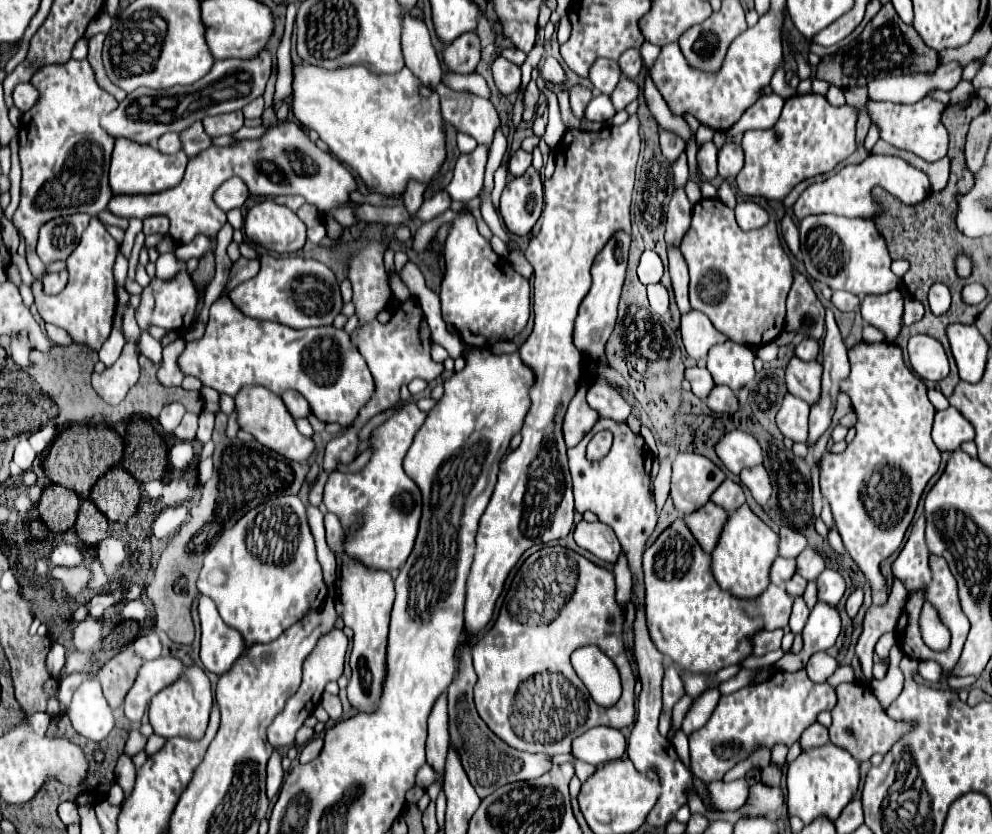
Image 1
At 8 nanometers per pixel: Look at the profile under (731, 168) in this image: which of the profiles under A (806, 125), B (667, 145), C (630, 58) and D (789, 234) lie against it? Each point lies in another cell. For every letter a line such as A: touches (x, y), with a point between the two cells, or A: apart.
A: touches (743, 160)
B: apart
C: apart
D: apart

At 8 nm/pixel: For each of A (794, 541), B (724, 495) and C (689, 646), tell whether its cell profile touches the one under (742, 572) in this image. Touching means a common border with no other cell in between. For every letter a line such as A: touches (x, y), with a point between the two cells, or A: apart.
A: touches (777, 544)
B: touches (737, 508)
C: touches (727, 590)

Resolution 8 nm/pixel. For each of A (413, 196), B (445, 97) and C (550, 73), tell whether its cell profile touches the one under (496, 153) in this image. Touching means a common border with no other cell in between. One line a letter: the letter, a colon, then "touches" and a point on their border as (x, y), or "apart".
A: apart
B: touches (493, 137)
C: apart

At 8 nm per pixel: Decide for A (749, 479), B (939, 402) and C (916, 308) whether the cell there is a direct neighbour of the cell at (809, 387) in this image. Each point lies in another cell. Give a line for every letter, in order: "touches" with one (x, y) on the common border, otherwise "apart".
A: apart
B: apart
C: apart

